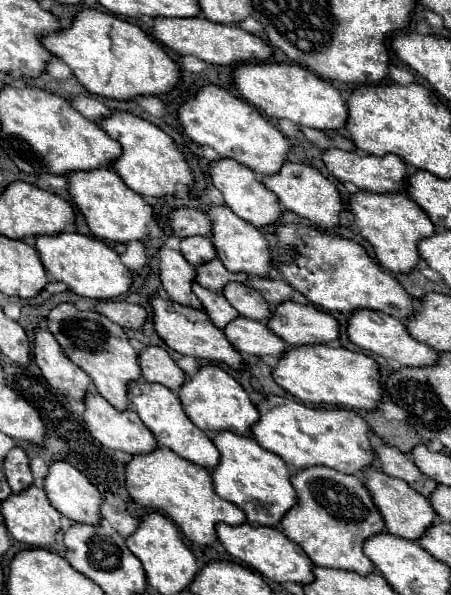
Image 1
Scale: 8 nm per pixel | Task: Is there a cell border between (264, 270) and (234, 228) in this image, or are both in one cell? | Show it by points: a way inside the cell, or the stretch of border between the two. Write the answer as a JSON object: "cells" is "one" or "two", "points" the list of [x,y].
{"cells":"one","points":[[249,241],[243,229]]}

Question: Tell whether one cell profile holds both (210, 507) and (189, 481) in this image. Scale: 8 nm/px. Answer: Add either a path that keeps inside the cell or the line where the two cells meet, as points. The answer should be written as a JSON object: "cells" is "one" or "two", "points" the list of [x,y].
{"cells":"one","points":[[200,497]]}

